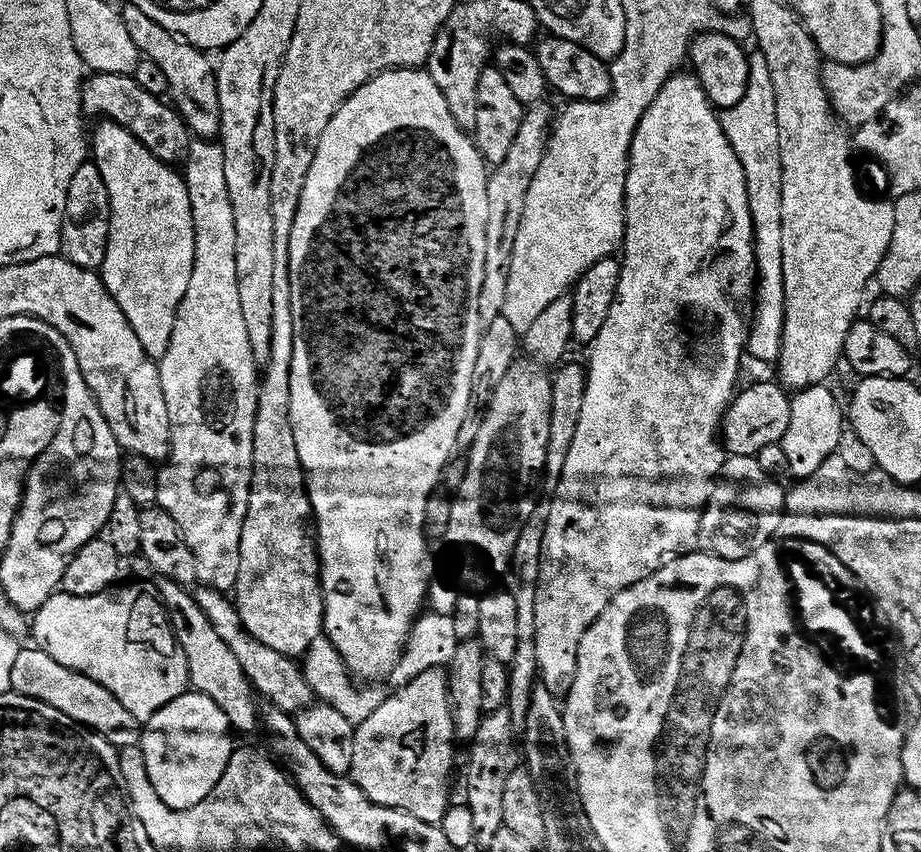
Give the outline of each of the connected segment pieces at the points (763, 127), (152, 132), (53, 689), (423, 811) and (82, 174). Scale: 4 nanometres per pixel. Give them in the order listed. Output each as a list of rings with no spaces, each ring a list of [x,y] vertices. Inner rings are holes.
[[[755,83],[748,86],[746,98],[742,98],[742,102],[721,113],[720,125],[729,138],[730,144],[734,146],[734,154],[738,154],[738,162],[742,162],[742,170],[746,170],[746,186],[750,194],[750,212],[756,231],[758,291],[756,307],[750,321],[747,355],[753,356],[760,364],[775,365],[782,354],[784,327],[786,326],[786,286],[782,274],[782,158],[780,157],[780,131],[778,130],[776,98],[770,90],[764,91],[763,96],[756,96],[757,90]]]
[[[110,73],[89,75],[84,81],[82,102],[89,117],[100,116],[96,118],[130,130],[130,134],[134,134],[134,138],[138,138],[138,142],[142,142],[142,146],[146,146],[146,150],[150,150],[150,154],[164,164],[180,166],[187,161],[188,147],[192,145],[193,137],[184,123],[184,117],[171,103],[142,90],[132,76],[112,76]]]
[[[21,647],[18,658],[14,658],[14,670],[10,673],[10,682],[12,683],[12,692],[15,695],[25,696],[38,702],[46,702],[46,706],[54,706],[54,710],[62,710],[62,714],[66,714],[66,718],[74,718],[74,722],[78,722],[83,728],[97,732],[99,736],[106,738],[118,750],[135,748],[141,743],[141,721],[136,720],[134,714],[130,714],[130,710],[126,710],[126,706],[122,706],[122,702],[118,702],[118,698],[114,698],[114,694],[110,694],[110,690],[106,690],[98,682],[86,678],[81,672],[75,672],[58,662],[54,662],[54,658],[50,658],[50,654],[46,654],[40,647],[31,647]]]
[[[435,668],[426,674],[409,679],[407,683],[408,685],[405,688],[400,689],[393,696],[392,693],[385,695],[382,706],[378,706],[378,710],[374,710],[374,714],[370,714],[370,718],[366,718],[366,722],[358,725],[356,737],[354,737],[354,758],[352,759],[350,778],[360,787],[362,794],[366,794],[366,798],[370,798],[370,802],[374,802],[378,806],[396,808],[399,812],[410,814],[422,822],[440,826],[443,825],[444,815],[447,814],[450,807],[448,791],[452,788],[452,771],[456,768],[456,744],[458,745],[456,723],[452,717],[452,703],[450,702],[450,694],[448,693],[448,673],[444,668]]]
[[[85,162],[74,174],[74,182],[70,182],[70,190],[66,198],[66,214],[60,251],[64,259],[74,262],[74,266],[89,270],[103,269],[108,236],[110,235],[110,194],[106,190],[106,182],[95,162]]]

